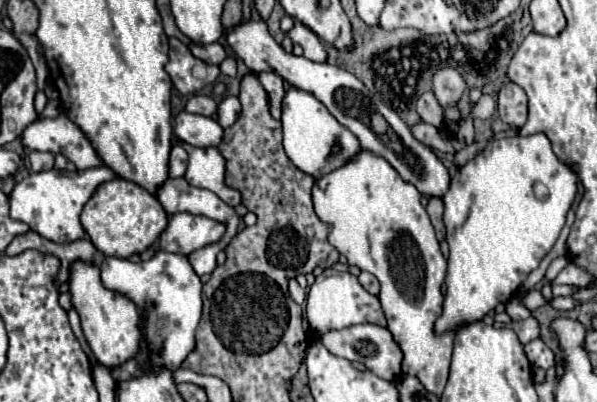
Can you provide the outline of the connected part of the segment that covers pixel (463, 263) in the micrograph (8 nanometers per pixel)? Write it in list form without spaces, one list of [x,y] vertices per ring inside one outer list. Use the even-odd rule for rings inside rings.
[[[543,132],[531,136],[513,136],[489,142],[489,146],[479,152],[473,160],[459,168],[459,174],[451,180],[451,188],[445,194],[445,226],[449,244],[449,268],[445,276],[445,302],[443,312],[435,322],[435,334],[445,334],[449,330],[459,330],[461,326],[483,320],[497,304],[511,300],[521,282],[531,270],[539,266],[545,254],[553,248],[559,232],[565,224],[565,216],[577,194],[577,174],[571,164],[559,162],[557,154],[549,146],[549,138]],[[541,182],[547,186],[547,198],[539,200],[533,194],[533,184]]]

